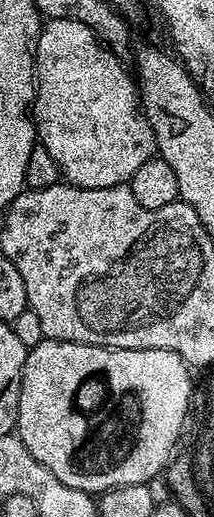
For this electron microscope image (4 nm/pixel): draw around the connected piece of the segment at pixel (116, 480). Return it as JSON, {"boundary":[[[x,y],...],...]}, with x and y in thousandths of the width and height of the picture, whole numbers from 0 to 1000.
{"boundary":[[[206,654],[192,665],[140,671],[126,679],[107,733],[98,735],[98,758],[89,760],[89,814],[79,838],[89,849],[154,874],[154,882],[285,936],[322,936],[322,944],[379,944],[421,956],[458,957],[491,948],[523,948],[584,936],[687,936],[776,911],[808,880],[822,876],[818,853],[855,832],[855,814],[874,809],[874,783],[893,778],[893,723],[869,700],[846,689],[766,677],[514,677],[500,669],[402,669],[374,662],[290,662],[262,654]]]}

